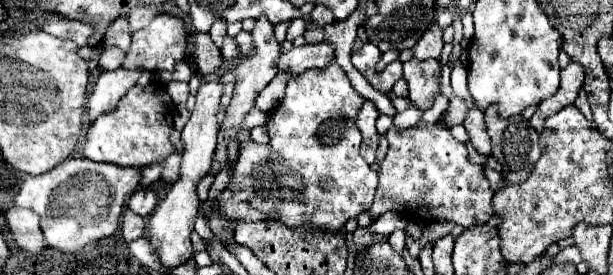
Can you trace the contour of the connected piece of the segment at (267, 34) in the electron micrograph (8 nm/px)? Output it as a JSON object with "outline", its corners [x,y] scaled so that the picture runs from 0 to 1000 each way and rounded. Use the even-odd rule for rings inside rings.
{"outline":[[[421,69],[418,76],[418,105],[411,113],[414,127],[414,164],[418,164],[418,200],[411,207],[398,207],[395,229],[382,251],[382,273],[385,273],[385,316],[382,316],[382,345],[378,345],[378,367],[369,396],[369,433],[362,440],[359,455],[359,484],[356,484],[356,535],[352,535],[352,556],[349,556],[349,600],[346,600],[346,636],[352,636],[356,622],[362,615],[382,615],[385,607],[385,585],[375,593],[372,585],[372,527],[375,520],[385,520],[385,535],[392,542],[392,520],[388,520],[388,484],[398,469],[398,433],[405,418],[405,404],[414,389],[418,375],[418,353],[424,345],[424,331],[447,287],[447,273],[454,265],[454,207],[457,207],[457,156],[447,142],[447,91],[437,84],[437,69]]]}

